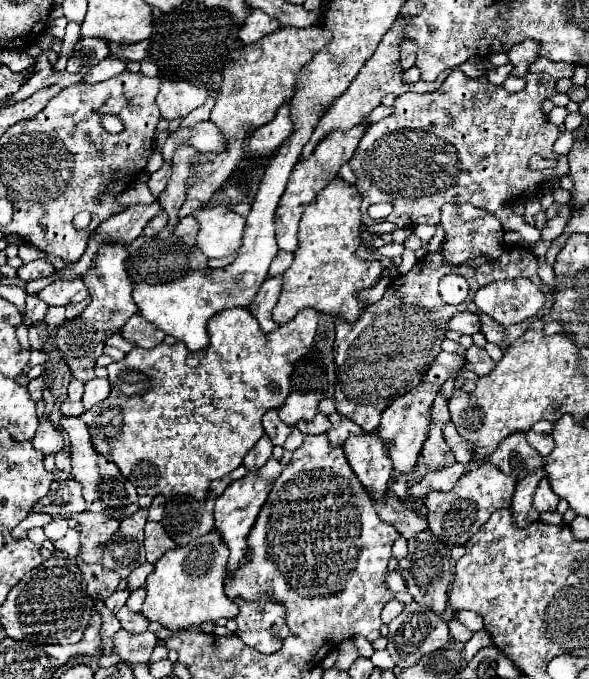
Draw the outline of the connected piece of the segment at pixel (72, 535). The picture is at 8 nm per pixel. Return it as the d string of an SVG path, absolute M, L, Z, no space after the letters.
M69 529L66 536L62 540L56 540L53 543L54 547L59 550L66 550L68 554L76 556L80 551L79 534L75 530Z

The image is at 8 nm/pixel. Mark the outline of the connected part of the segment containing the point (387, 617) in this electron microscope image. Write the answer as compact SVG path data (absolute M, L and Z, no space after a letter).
M398 600L388 602L388 604L384 606L384 610L382 610L382 622L384 622L384 624L390 624L402 610L404 610L404 604L400 604Z

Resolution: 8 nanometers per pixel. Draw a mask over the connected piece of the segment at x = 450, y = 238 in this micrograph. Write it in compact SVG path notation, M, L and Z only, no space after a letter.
M444 204L442 206L442 228L446 232L444 240L444 256L450 264L464 264L476 256L490 256L498 258L504 248L504 230L500 220L484 208L476 208L472 204Z

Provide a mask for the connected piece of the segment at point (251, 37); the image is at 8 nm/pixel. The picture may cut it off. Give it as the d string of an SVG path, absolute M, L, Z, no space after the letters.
M252 10L252 14L244 20L244 26L240 28L238 38L242 40L242 44L254 44L256 40L272 34L274 30L278 30L278 20L272 20L260 10Z

